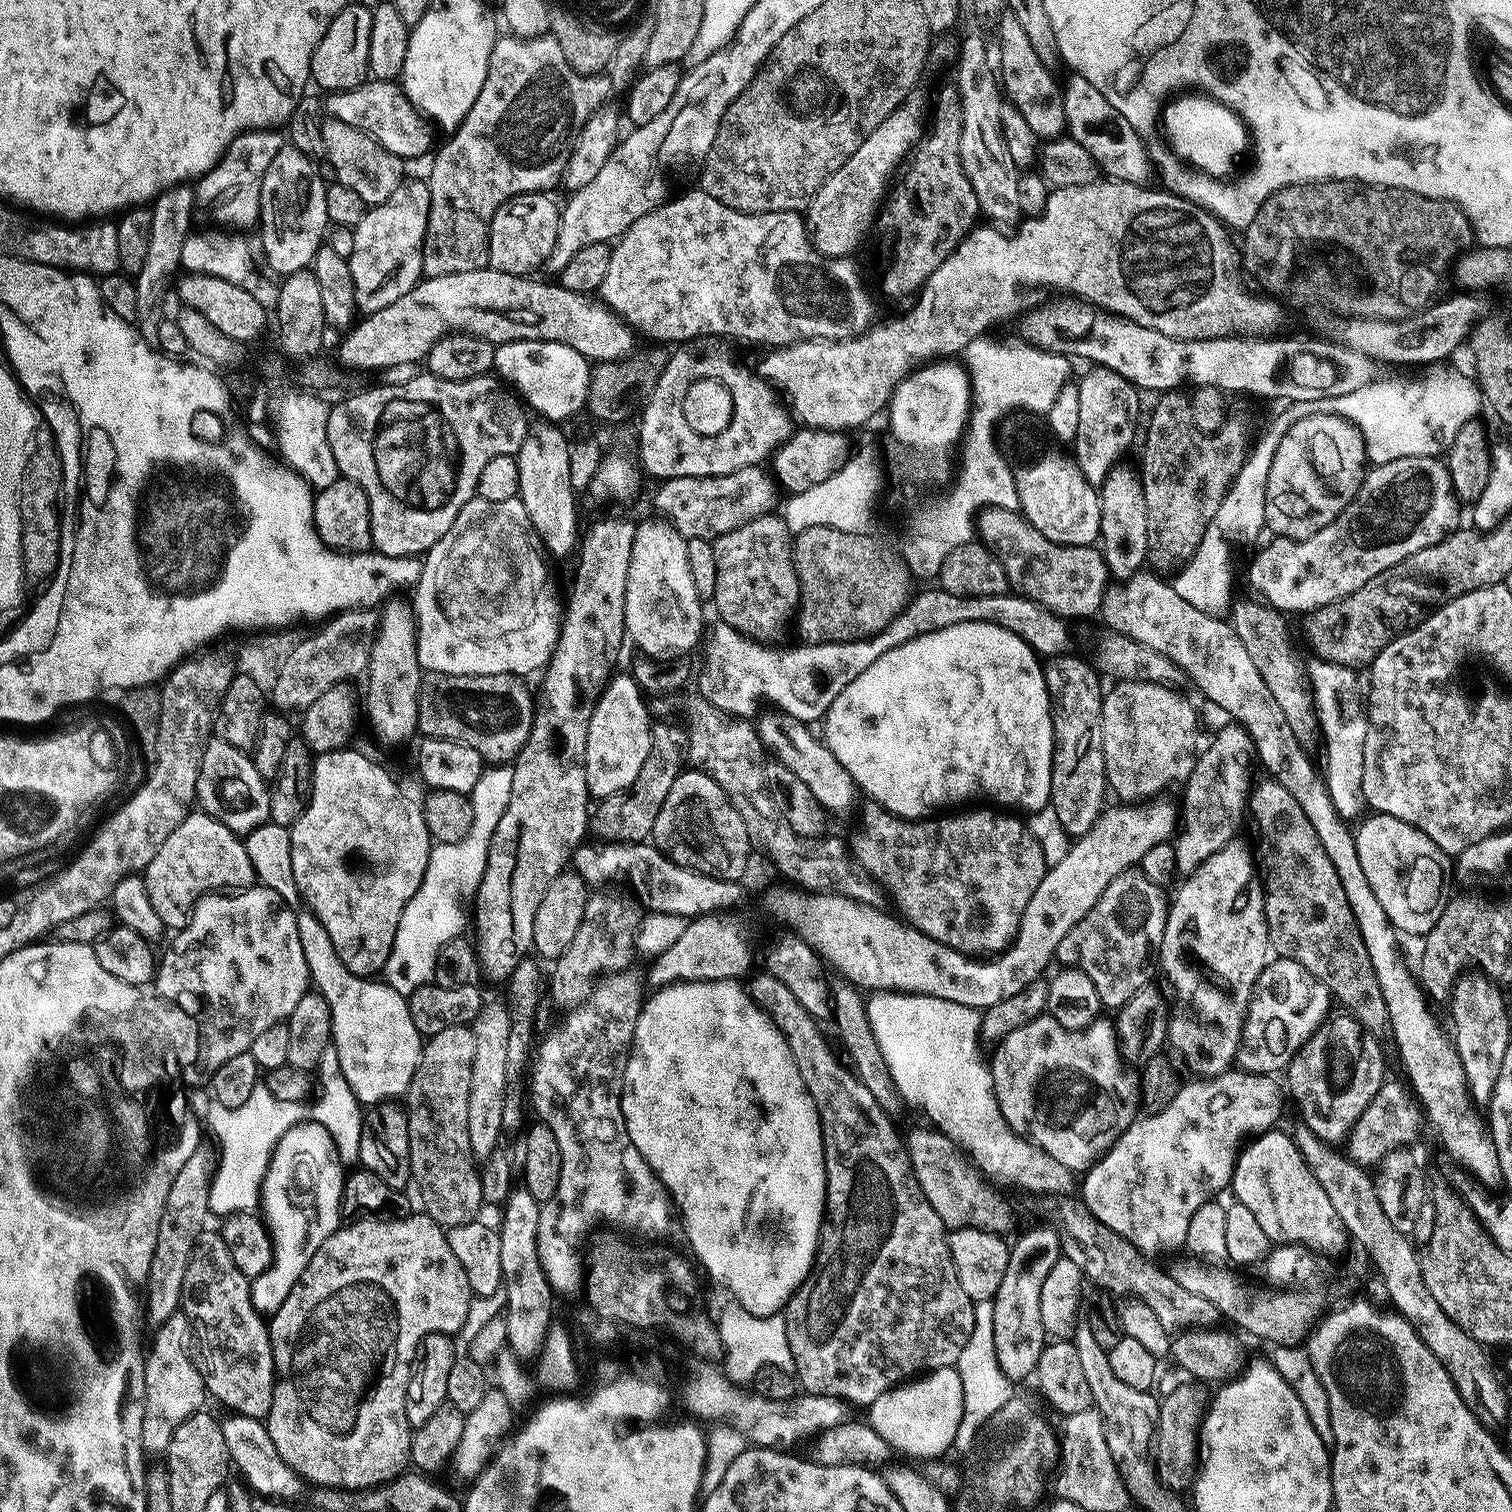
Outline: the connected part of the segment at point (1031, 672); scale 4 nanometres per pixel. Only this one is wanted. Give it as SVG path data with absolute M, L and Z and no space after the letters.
M958 622L954 626L946 626L946 630L934 630L930 634L922 634L894 650L890 650L874 662L874 666L862 670L838 698L830 706L822 721L822 739L828 748L846 766L850 778L861 793L868 795L871 803L879 804L892 816L901 816L903 820L923 821L933 814L952 810L955 804L968 800L971 796L981 796L984 800L993 800L996 804L1005 804L1005 809L1019 810L1024 814L1041 812L1049 807L1052 799L1052 699L1048 697L1048 687L1042 667L1041 657L1025 640L1018 638L1010 630L990 622Z

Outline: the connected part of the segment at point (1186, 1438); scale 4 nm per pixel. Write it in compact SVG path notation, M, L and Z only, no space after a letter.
M1199 1383L1180 1384L1165 1400L1159 1401L1160 1417L1156 1420L1154 1463L1161 1484L1172 1490L1187 1489L1198 1464L1198 1437L1206 1415L1206 1396Z

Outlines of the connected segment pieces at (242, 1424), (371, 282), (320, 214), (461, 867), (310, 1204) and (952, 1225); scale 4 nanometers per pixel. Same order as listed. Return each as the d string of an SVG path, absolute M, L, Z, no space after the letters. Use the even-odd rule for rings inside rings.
M228 1414L225 1417L219 1421L222 1438L226 1440L229 1461L234 1465L235 1471L237 1468L244 1475L240 1475L243 1483L257 1497L260 1495L260 1498L275 1498L280 1502L296 1502L303 1494L304 1488L306 1489L305 1481L300 1479L293 1468L286 1466L286 1462L282 1462L278 1450L272 1445L267 1427L254 1418L235 1414Z
M405 179L386 198L386 202L373 204L364 217L352 228L352 253L347 256L352 279L352 298L361 313L377 312L390 302L398 302L415 284L420 283L424 266L424 235L428 225L430 190L423 179Z
M283 145L276 152L270 162L270 166L264 169L262 186L260 187L259 206L260 219L260 240L262 250L268 255L268 264L275 275L285 277L291 272L298 272L307 269L316 251L322 246L320 240L327 235L330 221L326 214L326 180L316 172L315 161L293 148L292 145ZM280 164L296 164L296 176L300 181L296 188L292 184L280 184L276 179L280 176ZM300 204L312 204L308 212L300 208Z
M485 767L470 794L474 806L474 822L470 826L470 834L466 834L462 842L433 843L422 886L418 886L414 898L410 898L410 902L406 902L402 910L390 958L382 969L383 979L405 998L414 990L418 990L418 986L432 980L438 950L442 950L446 942L465 931L464 908L460 905L460 894L467 888L468 891L475 890L480 885L480 879L486 870L490 838L494 838L494 830L498 830L498 821L502 814L506 814L506 806L510 802L511 781L511 767Z
M303 1122L295 1125L292 1129L286 1131L286 1134L282 1134L281 1140L277 1143L276 1149L273 1151L272 1157L269 1160L268 1169L265 1172L264 1181L260 1184L260 1197L258 1199L259 1206L264 1207L262 1211L262 1219L267 1227L269 1236L272 1237L272 1262L264 1269L258 1276L251 1277L250 1280L250 1302L254 1304L254 1310L261 1314L271 1314L277 1312L282 1306L282 1302L286 1300L290 1294L290 1290L299 1282L300 1275L306 1270L306 1266L310 1262L310 1258L314 1258L314 1254L322 1246L322 1242L326 1242L326 1238L333 1236L335 1232L342 1227L342 1217L340 1214L340 1199L344 1193L344 1182L346 1179L346 1168L340 1156L337 1155L335 1143L332 1140L330 1134L323 1128L322 1125L315 1122Z
M935 1127L912 1128L906 1132L906 1147L908 1157L912 1163L912 1173L934 1214L942 1218L945 1229L977 1228L995 1234L1008 1234L1016 1224L1016 1216L1012 1213L1010 1205L1006 1204L1002 1197L995 1192L993 1185L974 1167L973 1161L958 1147L956 1141L949 1139L943 1132Z

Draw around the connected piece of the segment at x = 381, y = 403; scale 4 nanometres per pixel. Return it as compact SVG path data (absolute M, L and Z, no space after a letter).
M423 374L402 385L380 382L376 386L356 392L329 407L326 438L339 475L352 480L366 494L372 548L384 556L419 557L450 530L454 518L458 518L458 510L476 496L478 478L486 462L499 456L515 456L528 437L529 413L492 374L465 380Z

